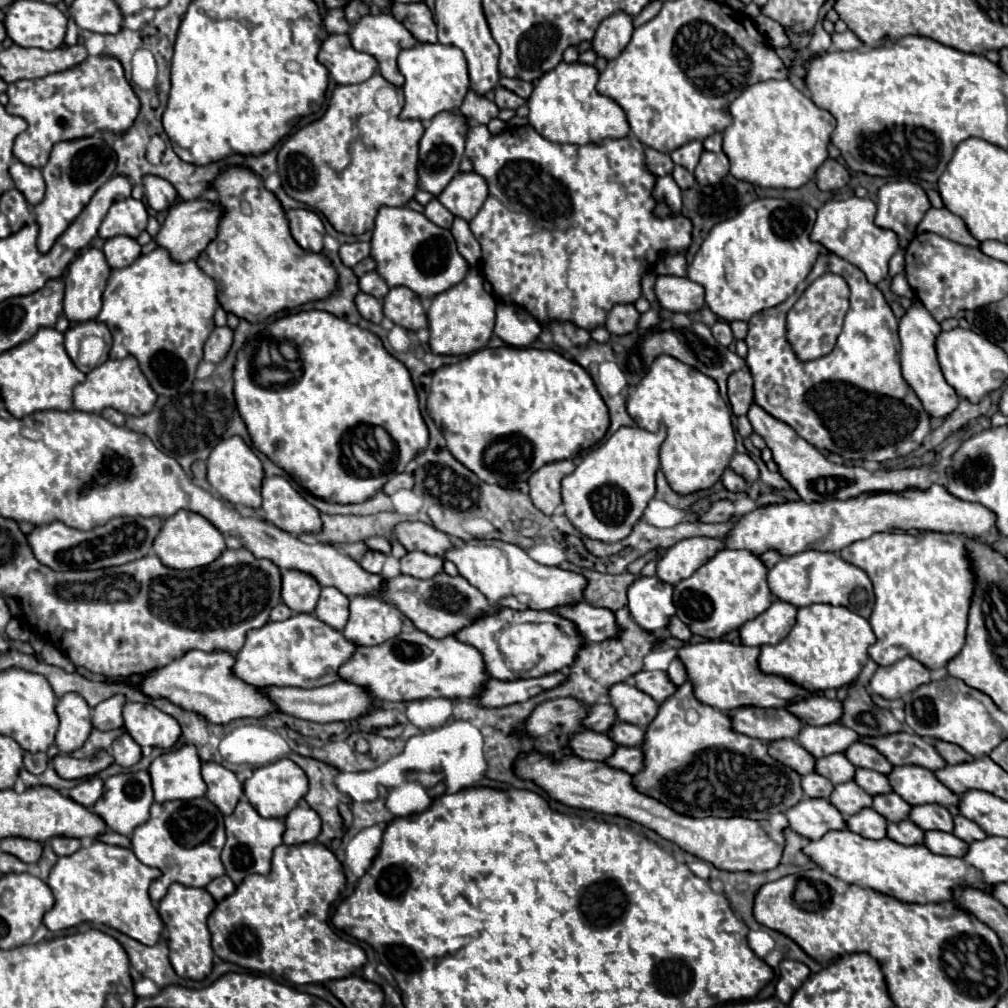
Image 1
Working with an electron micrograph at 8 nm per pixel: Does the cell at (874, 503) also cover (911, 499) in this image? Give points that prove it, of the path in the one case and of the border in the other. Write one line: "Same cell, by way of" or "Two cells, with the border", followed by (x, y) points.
Same cell, by way of (893, 505)

